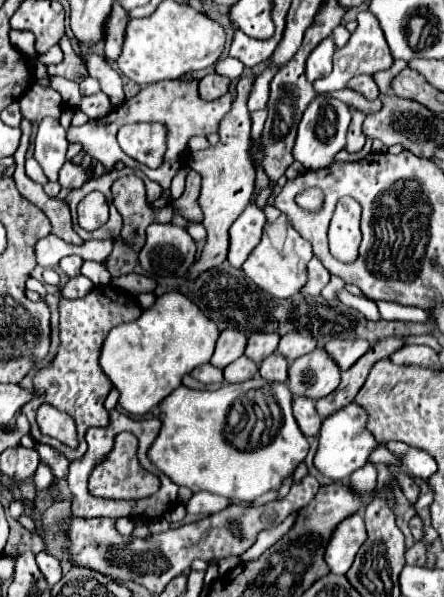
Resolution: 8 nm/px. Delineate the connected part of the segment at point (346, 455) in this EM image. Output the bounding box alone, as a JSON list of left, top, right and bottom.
[314,401,380,481]

